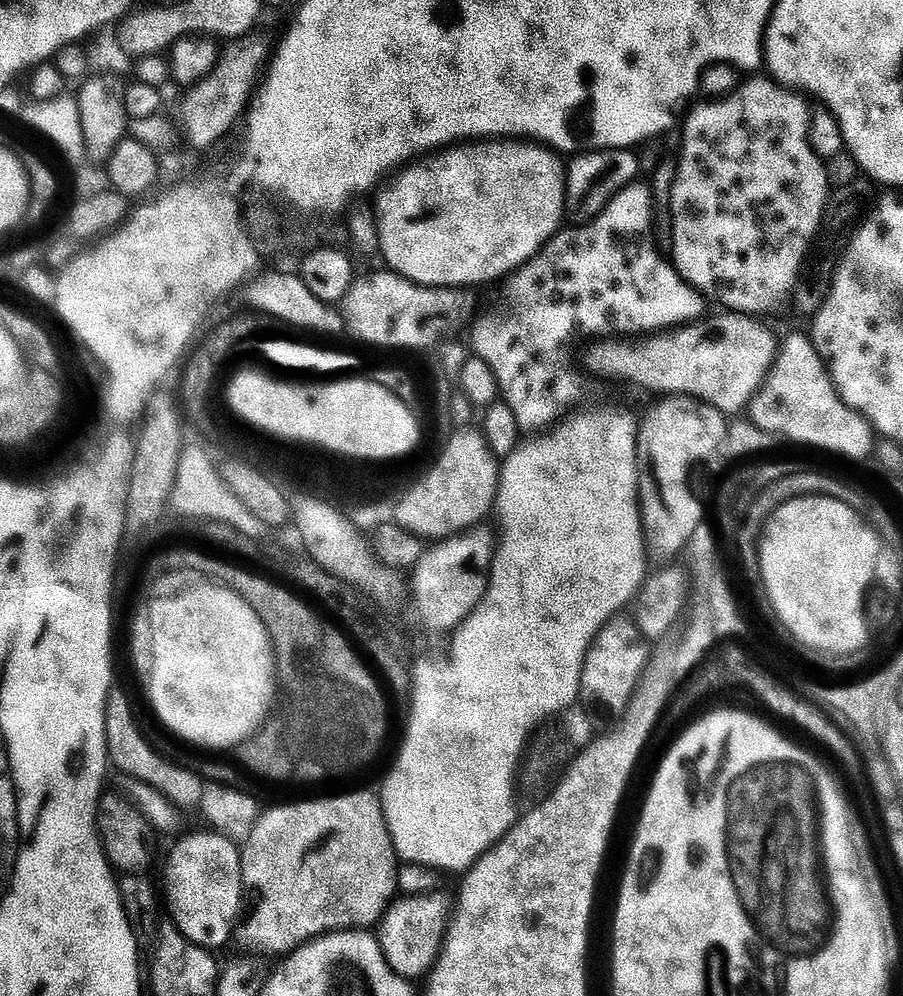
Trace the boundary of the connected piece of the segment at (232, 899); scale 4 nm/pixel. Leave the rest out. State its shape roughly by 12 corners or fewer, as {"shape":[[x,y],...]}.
{"shape":[[212,830],[172,848],[171,923],[192,944],[231,941],[246,900],[241,849]]}

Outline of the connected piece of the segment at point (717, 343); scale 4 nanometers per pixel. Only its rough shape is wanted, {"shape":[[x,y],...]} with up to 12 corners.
{"shape":[[752,314],[647,339],[640,376],[731,414],[778,355]]}

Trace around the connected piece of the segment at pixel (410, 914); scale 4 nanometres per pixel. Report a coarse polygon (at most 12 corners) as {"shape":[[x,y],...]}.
{"shape":[[437,890],[389,903],[386,962],[424,978],[444,947],[453,901]]}

